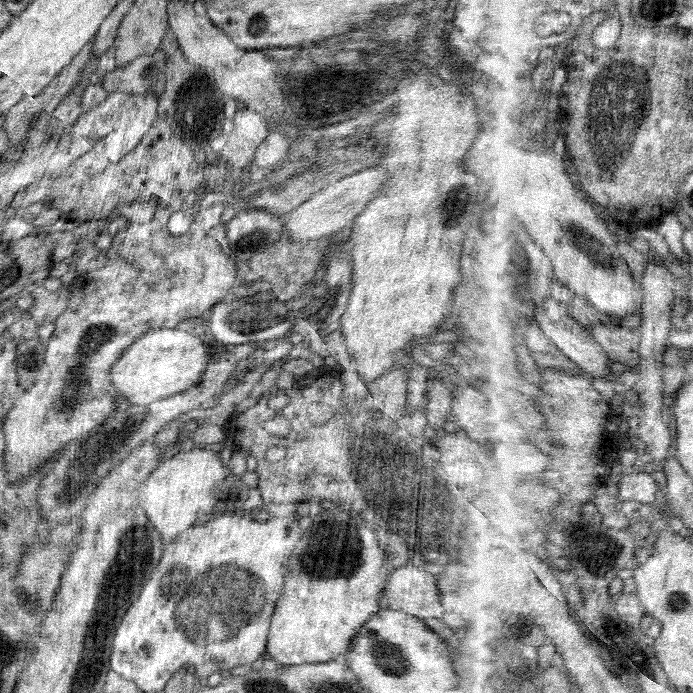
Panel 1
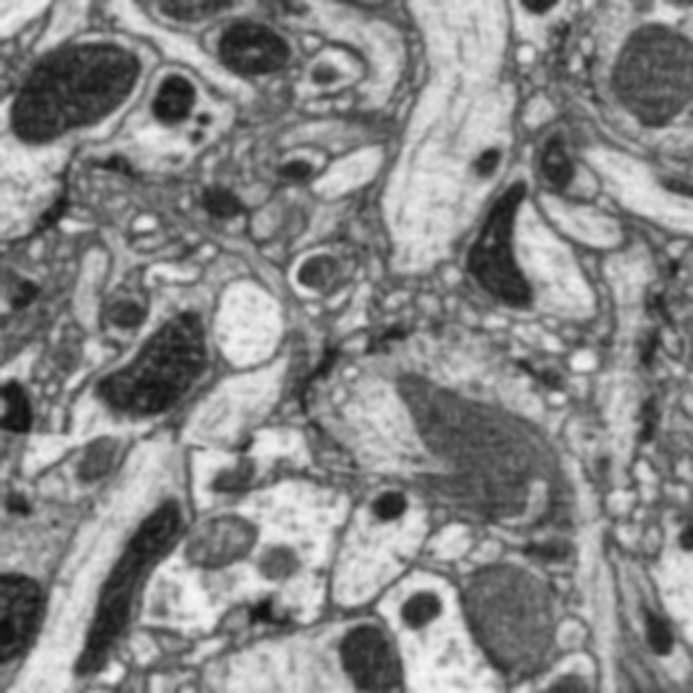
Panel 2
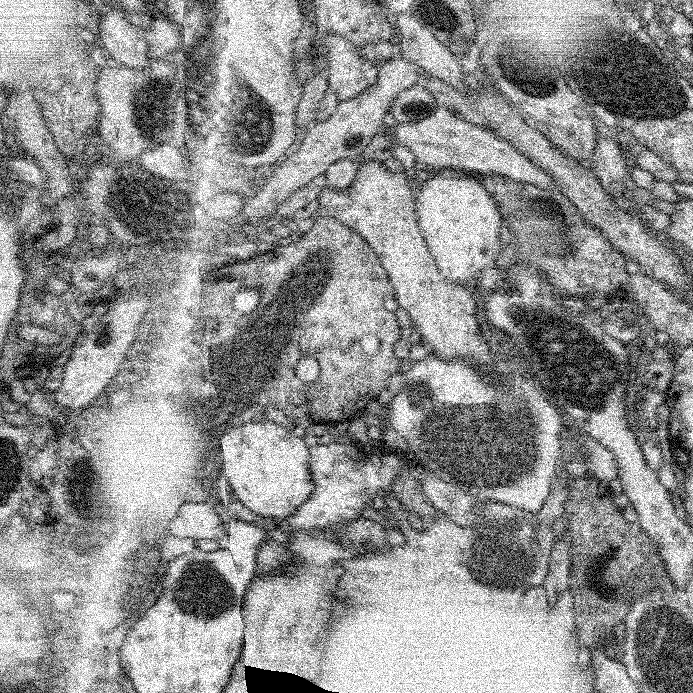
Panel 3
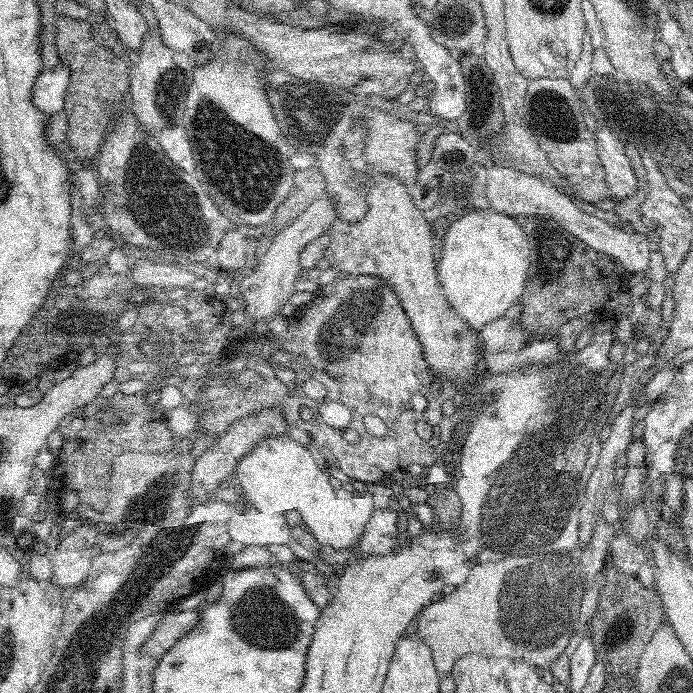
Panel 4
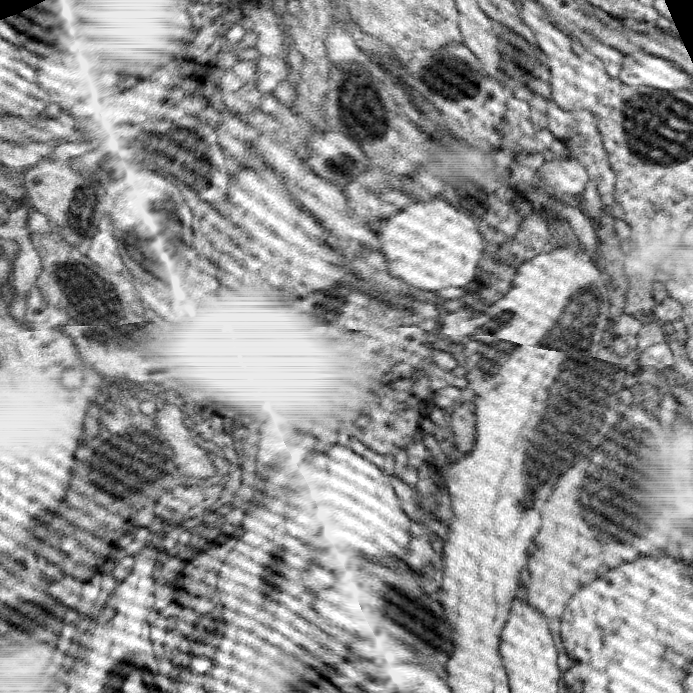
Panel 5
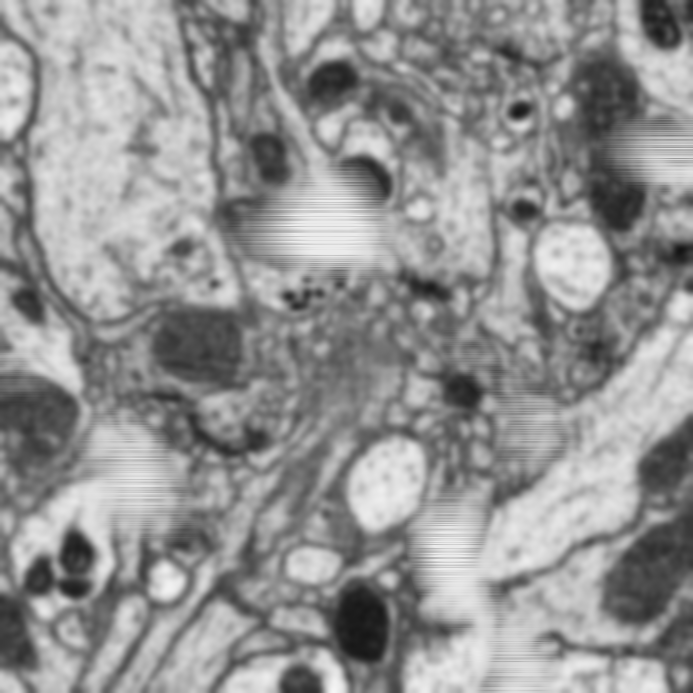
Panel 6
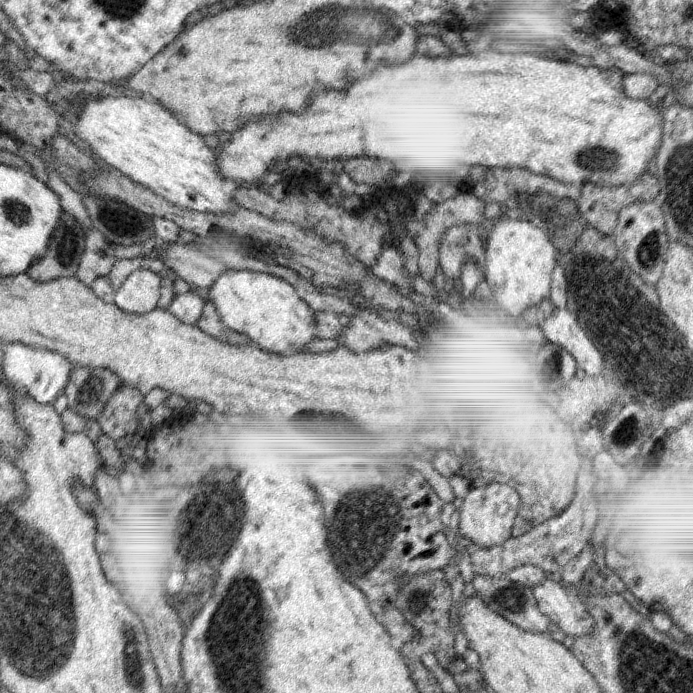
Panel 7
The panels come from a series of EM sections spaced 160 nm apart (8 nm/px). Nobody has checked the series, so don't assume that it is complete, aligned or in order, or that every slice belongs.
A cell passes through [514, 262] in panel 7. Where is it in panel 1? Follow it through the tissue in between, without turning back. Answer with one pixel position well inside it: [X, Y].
[164, 364]

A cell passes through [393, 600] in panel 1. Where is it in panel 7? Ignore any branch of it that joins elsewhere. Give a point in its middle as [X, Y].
[138, 295]

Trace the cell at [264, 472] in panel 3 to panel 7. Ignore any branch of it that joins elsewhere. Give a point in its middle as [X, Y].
[263, 305]

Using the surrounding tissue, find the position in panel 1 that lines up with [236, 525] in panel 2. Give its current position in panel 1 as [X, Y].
[184, 566]

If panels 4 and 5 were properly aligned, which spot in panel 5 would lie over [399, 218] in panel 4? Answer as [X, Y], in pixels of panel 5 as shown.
[305, 248]

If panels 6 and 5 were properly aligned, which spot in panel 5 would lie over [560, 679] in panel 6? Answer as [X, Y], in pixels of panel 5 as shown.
[605, 608]

